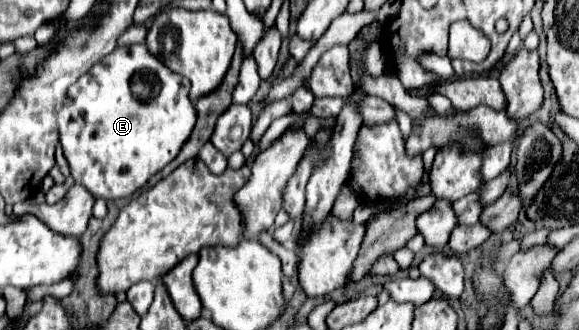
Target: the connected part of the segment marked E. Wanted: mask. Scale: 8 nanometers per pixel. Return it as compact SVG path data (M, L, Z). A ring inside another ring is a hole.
M146 45L116 47L110 55L98 61L86 75L68 87L66 101L58 115L60 145L70 165L74 183L86 187L94 197L102 199L124 199L142 189L148 179L164 169L188 141L194 131L198 113L190 101L190 81L170 71L160 59L154 59ZM144 71L144 99L136 97L132 83L136 73Z

